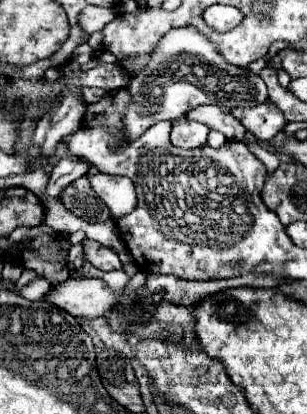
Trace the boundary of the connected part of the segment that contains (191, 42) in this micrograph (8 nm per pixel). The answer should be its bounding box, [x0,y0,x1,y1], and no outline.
[121,27,269,141]

